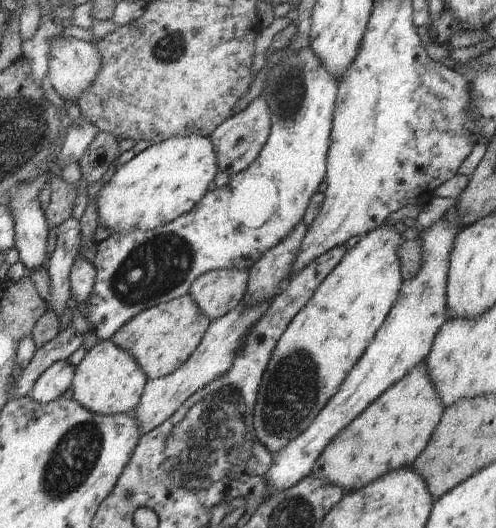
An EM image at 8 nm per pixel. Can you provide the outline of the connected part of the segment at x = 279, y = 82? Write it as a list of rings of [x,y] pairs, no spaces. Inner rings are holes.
[[[286,47],[280,52],[284,60],[268,72],[260,94],[271,112],[271,129],[255,162],[241,173],[231,176],[225,186],[207,192],[190,212],[175,218],[173,222],[152,230],[121,230],[98,244],[97,256],[92,262],[96,270],[95,285],[85,300],[83,316],[89,322],[89,330],[99,340],[111,339],[117,330],[121,330],[121,326],[137,314],[188,294],[191,284],[205,272],[227,268],[251,269],[267,250],[287,238],[287,234],[291,234],[291,230],[304,219],[311,197],[326,180],[326,159],[339,80],[329,74],[325,66],[321,66],[321,60],[310,47],[299,48],[297,52]]]

